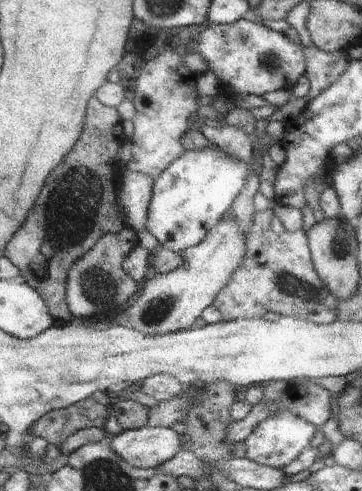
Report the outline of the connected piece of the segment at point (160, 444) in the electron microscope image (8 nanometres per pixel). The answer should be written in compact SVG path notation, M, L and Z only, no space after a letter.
M147 424L109 437L109 442L112 449L131 466L156 469L181 450L180 438L178 428Z

